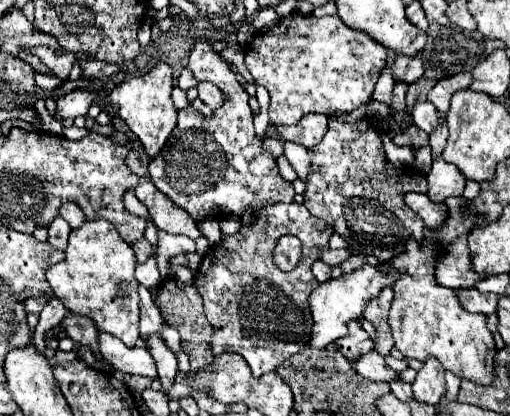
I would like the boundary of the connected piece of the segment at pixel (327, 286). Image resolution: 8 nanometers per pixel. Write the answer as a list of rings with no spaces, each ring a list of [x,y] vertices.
[[[364,265],[352,273],[344,273],[340,279],[330,279],[326,283],[320,283],[316,291],[310,295],[310,307],[314,317],[312,327],[312,339],[308,343],[310,349],[326,349],[328,343],[336,341],[338,337],[346,335],[346,323],[352,319],[358,319],[364,311],[364,305],[376,297],[384,287],[392,287],[396,279],[396,273],[382,273],[380,265]]]

